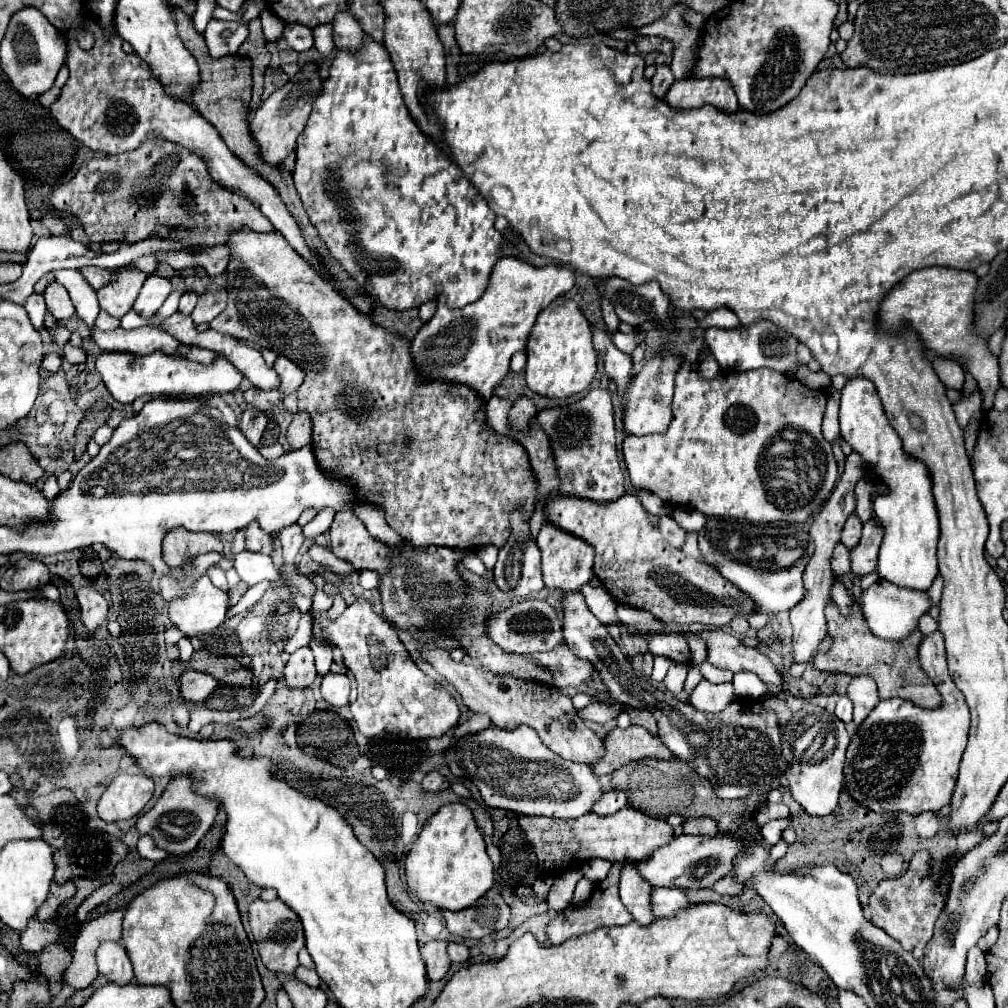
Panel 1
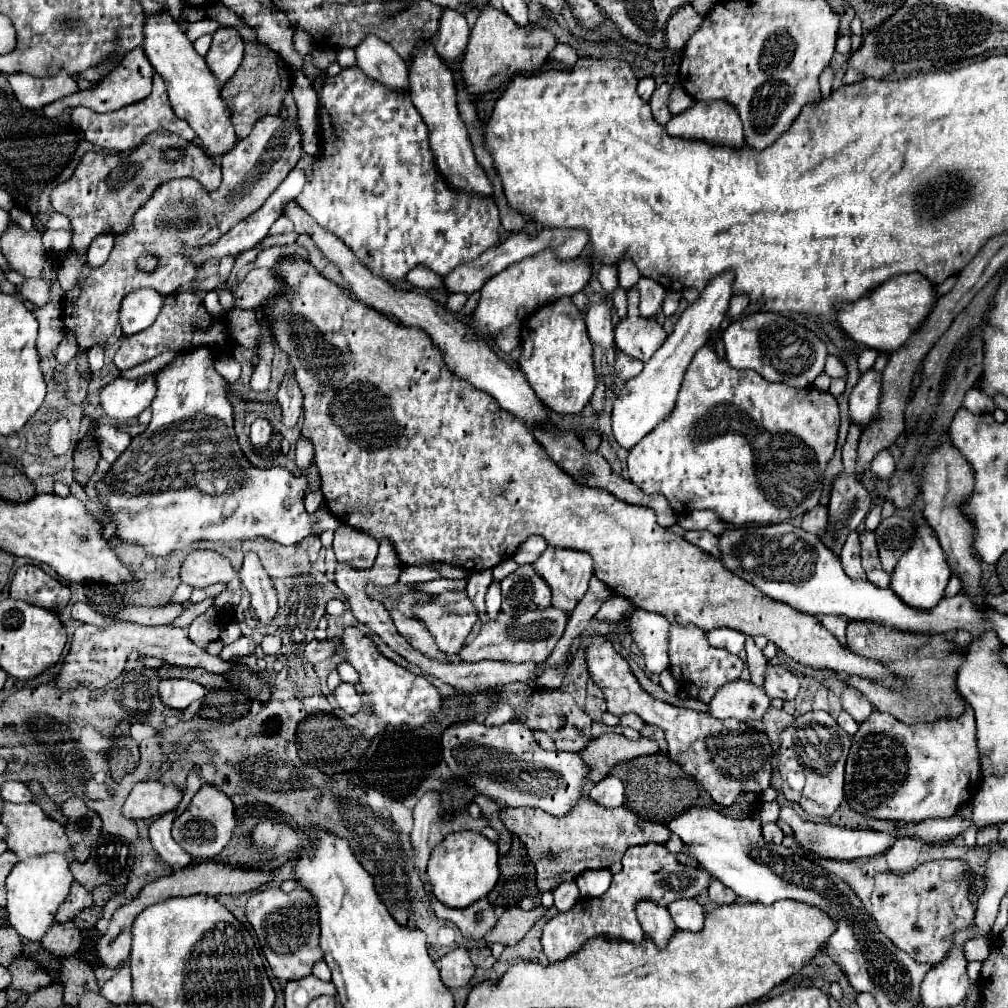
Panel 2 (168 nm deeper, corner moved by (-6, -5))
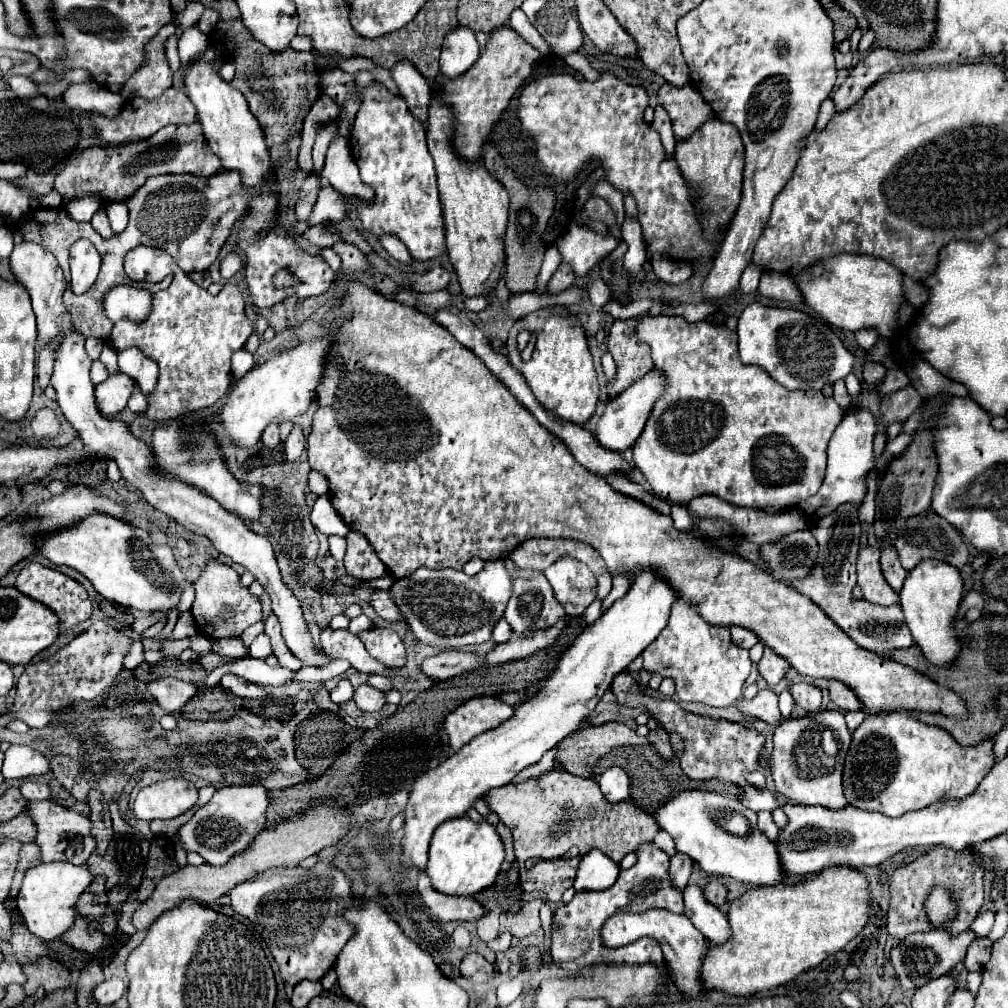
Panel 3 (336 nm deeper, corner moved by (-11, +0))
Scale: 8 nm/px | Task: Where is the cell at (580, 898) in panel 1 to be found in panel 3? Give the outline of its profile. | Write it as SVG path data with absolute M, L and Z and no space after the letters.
M594 849L586 853L578 865L574 889L576 891L604 891L620 873L618 863L612 863L602 851Z

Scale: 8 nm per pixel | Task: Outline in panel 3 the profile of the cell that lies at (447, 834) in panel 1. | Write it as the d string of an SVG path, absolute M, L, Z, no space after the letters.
M458 817L456 821L446 821L446 825L440 825L440 829L436 829L428 851L426 873L432 879L432 887L440 893L466 897L492 887L502 861L504 845L496 829L486 821L474 823L470 817Z

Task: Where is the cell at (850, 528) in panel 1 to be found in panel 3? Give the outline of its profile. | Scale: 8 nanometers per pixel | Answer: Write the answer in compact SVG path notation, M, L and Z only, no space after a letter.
M886 547L882 549L882 555L880 555L880 567L882 567L882 575L884 579L888 581L888 585L894 589L894 591L900 591L902 589L902 583L908 575L908 571L904 571L900 567L900 561L896 557L896 551L894 547Z

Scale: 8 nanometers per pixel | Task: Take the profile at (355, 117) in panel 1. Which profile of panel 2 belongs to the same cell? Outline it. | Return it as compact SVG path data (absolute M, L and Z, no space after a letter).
M347 68L335 78L329 76L325 80L325 86L319 90L319 128L321 128L321 154L313 160L315 170L313 170L311 180L305 184L303 192L293 202L299 208L303 208L309 216L313 216L321 226L335 232L355 252L355 256L359 260L363 260L377 276L383 276L385 280L393 282L393 280L405 278L405 274L409 270L413 270L415 266L427 266L433 272L437 272L439 276L445 276L447 272L451 272L459 264L465 264L465 262L479 258L487 248L493 248L497 244L497 240L499 240L499 236L497 236L499 210L497 210L495 202L491 198L479 198L477 194L455 192L445 184L445 180L439 176L439 172L435 168L435 160L433 160L431 150L429 150L427 126L421 120L421 116L417 114L417 110L411 104L411 100L407 98L407 94L397 94L397 92L387 90L385 86L375 82L373 78L367 78L359 68Z

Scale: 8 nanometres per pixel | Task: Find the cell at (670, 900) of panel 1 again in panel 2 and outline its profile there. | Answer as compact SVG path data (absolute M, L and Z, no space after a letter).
M675 900L669 904L669 912L679 930L691 930L691 932L703 930L705 910L697 900Z

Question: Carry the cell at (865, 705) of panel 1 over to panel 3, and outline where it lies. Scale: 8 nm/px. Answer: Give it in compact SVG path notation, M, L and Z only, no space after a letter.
M830 681L828 691L830 691L832 703L838 709L844 709L844 711L860 711L862 709L862 703L856 697L856 693L852 689L848 689L848 685L844 685L842 681Z

